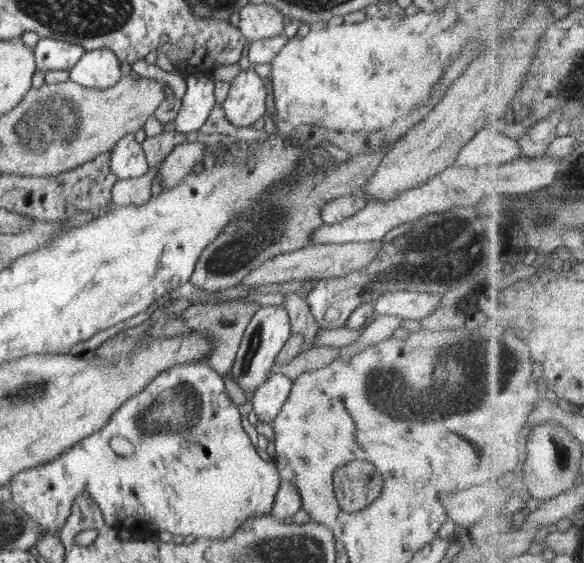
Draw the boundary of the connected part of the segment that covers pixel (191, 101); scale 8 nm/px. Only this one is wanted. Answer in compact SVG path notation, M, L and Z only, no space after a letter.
M190 74L185 76L187 90L181 99L181 108L174 119L174 132L189 134L197 132L207 123L208 115L216 106L214 81L206 74Z

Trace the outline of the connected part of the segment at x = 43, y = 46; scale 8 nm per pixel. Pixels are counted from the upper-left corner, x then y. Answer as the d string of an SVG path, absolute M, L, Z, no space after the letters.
M39 38L34 48L36 68L44 72L69 71L82 58L85 48L55 38Z

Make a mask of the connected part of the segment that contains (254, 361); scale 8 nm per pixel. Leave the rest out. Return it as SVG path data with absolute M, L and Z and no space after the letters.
M284 305L260 307L254 313L243 334L234 364L230 368L230 379L241 388L256 390L269 378L272 364L274 360L278 360L291 331L289 314Z

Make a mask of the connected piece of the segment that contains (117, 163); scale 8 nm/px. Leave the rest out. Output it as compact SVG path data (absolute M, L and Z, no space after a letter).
M135 134L124 136L111 148L110 169L118 179L140 178L148 173L143 146L134 140Z

